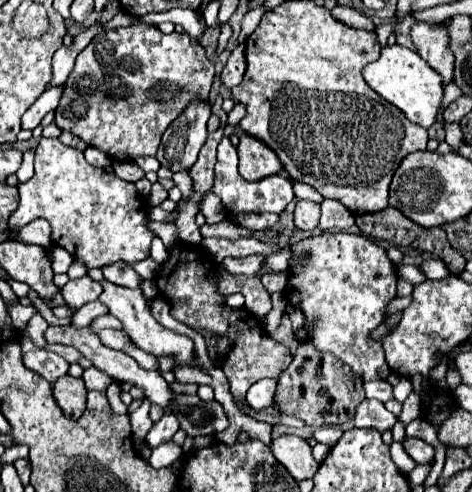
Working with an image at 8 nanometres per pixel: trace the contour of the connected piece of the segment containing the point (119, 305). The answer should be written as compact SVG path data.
M101 281L103 283L103 293L101 293L101 301L109 307L109 313L115 315L121 323L123 323L123 329L125 333L131 337L131 341L155 355L155 357L173 357L173 363L175 367L183 367L183 365L189 365L189 367L197 367L197 357L195 357L195 345L193 341L187 337L187 335L179 335L175 331L169 331L165 329L161 323L155 321L155 317L151 315L149 307L147 307L147 299L143 297L141 289L127 289L127 287L119 287L119 285L113 285L109 281Z

